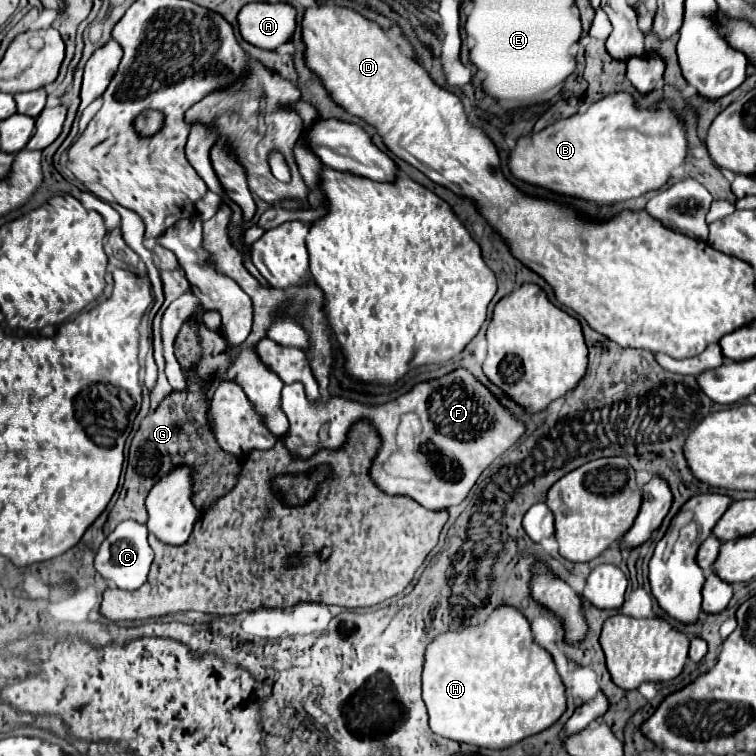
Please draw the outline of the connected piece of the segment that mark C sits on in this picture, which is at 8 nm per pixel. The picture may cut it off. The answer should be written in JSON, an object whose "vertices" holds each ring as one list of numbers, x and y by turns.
{"vertices":[[123,521,101,543,95,555,95,569,101,573,101,577,113,581,119,589,135,591,147,581,151,561,153,561,153,551,147,543,147,527,137,521]]}

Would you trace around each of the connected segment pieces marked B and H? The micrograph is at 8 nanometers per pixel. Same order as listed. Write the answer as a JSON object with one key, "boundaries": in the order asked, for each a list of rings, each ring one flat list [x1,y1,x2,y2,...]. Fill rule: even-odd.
{"boundaries":[[[615,93,593,103,581,115,561,119,533,137,517,139,507,167,523,183,607,207,661,189,685,155,683,123,671,113,667,103,661,103,657,111,643,111,635,107,629,93]],[[499,605,495,607,495,611,491,613,491,617,485,621,485,623,479,623,477,627,463,627,461,631,445,631,445,633,439,633,425,649,425,663,423,663,423,701,427,705,427,711,429,711,429,727,441,735,441,737,447,737,447,739,455,739,459,743,471,743,471,745,477,745,477,747,487,747,487,749,505,749,505,747,511,747,515,745,517,741,525,739,525,737,531,737,547,727,551,727,565,711,565,685,563,685,563,679,557,671,557,665,553,661,553,657,533,639,533,633,531,633,531,625,527,621,527,617,513,605]]]}

